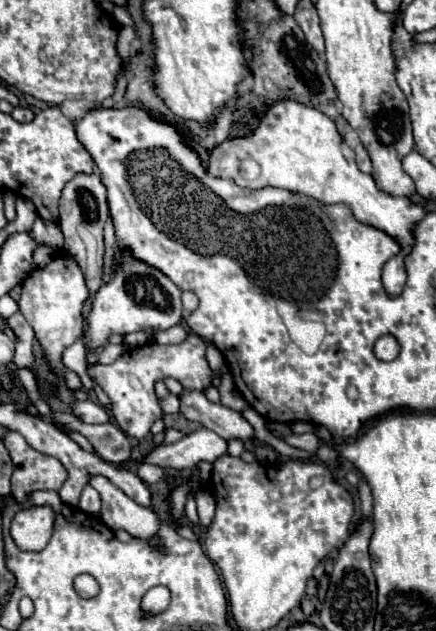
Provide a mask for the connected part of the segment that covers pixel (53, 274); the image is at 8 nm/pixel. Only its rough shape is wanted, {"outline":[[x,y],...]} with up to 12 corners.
{"outline":[[70,254],[22,282],[20,312],[49,369],[82,380],[62,352],[82,334],[90,292]]}

